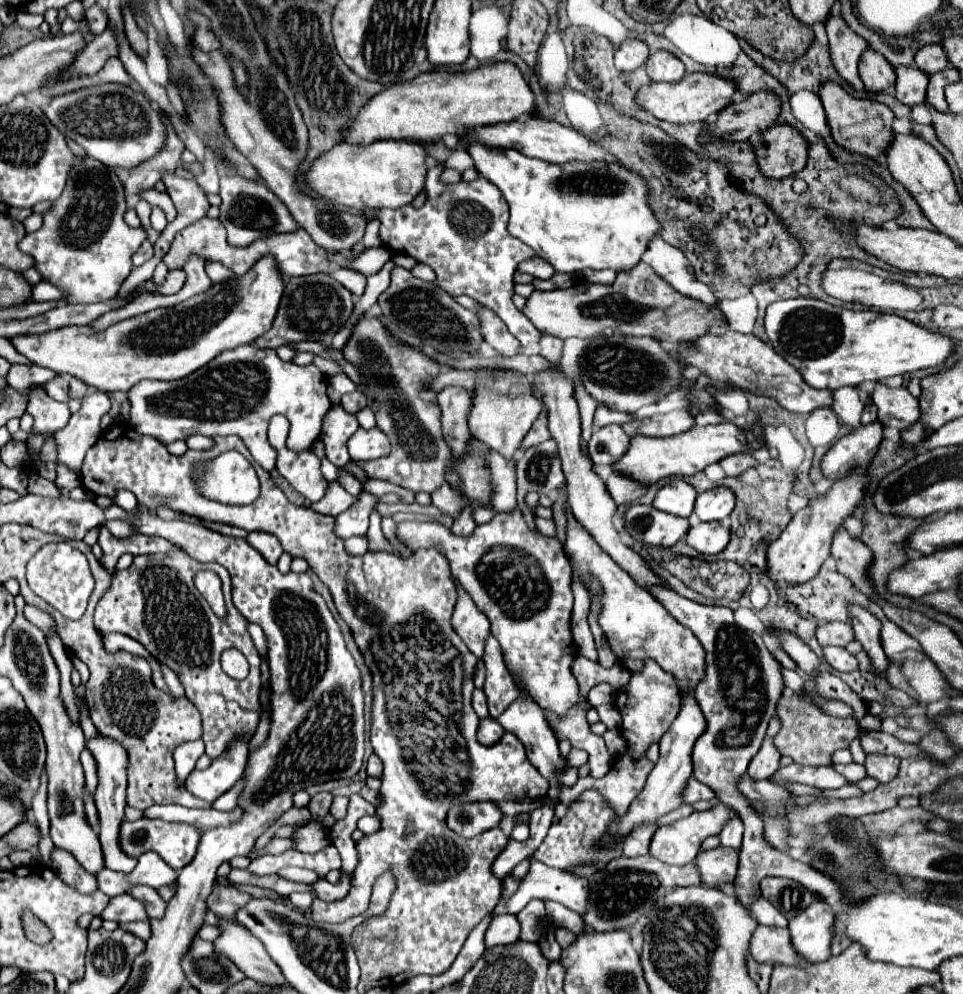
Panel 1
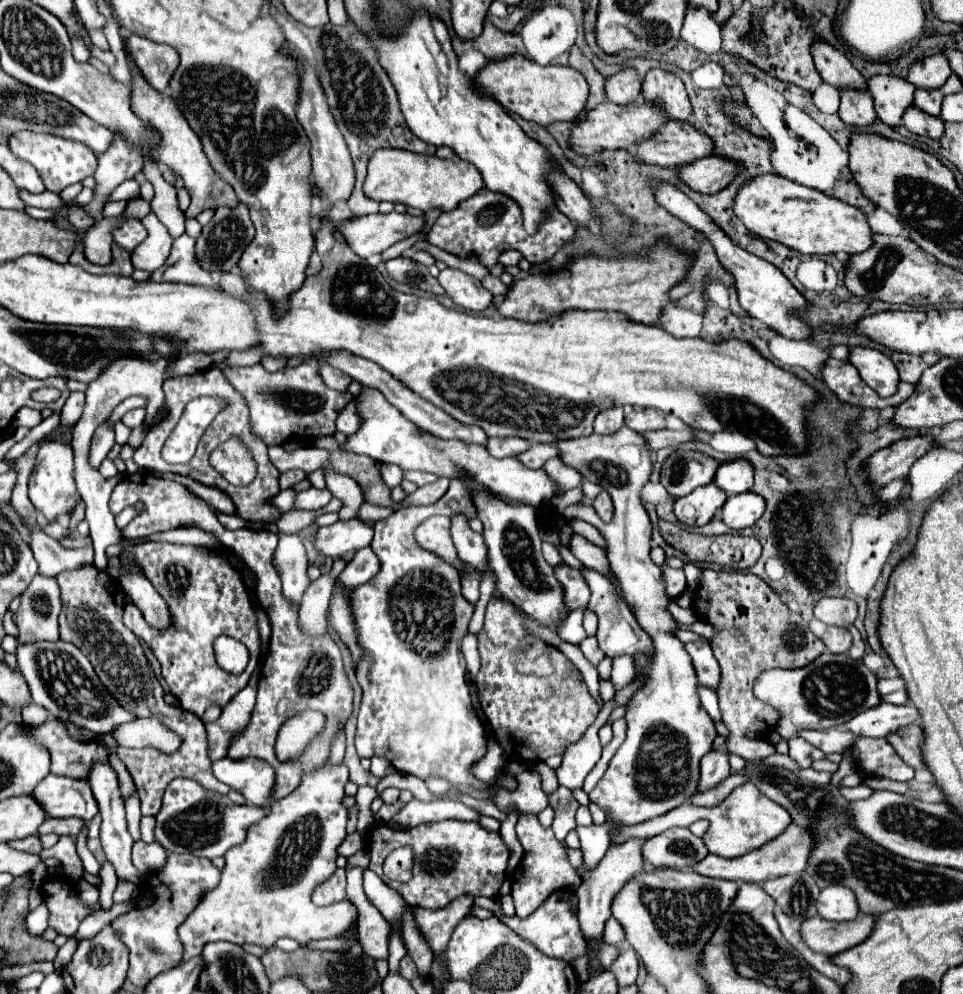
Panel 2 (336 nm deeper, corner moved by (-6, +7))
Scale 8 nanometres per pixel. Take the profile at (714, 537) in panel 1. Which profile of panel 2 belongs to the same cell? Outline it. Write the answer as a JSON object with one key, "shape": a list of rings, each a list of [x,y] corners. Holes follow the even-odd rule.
{"shape":[[[744,492],[730,496],[722,506],[722,520],[732,530],[742,530],[754,526],[756,520],[764,514],[764,498],[756,492]]]}

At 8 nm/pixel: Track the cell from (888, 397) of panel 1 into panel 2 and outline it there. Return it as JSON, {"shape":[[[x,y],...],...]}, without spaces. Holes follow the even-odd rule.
{"shape":[[[854,346],[850,348],[848,362],[858,368],[862,380],[880,396],[892,396],[896,392],[896,384],[900,382],[898,370],[884,352],[876,348]]]}

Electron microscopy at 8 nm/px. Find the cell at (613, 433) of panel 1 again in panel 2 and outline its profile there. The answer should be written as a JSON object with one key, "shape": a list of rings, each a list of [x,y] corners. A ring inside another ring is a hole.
{"shape":[[[620,406],[602,410],[594,420],[594,432],[596,434],[612,434],[622,426],[624,426],[624,414],[622,414]]]}

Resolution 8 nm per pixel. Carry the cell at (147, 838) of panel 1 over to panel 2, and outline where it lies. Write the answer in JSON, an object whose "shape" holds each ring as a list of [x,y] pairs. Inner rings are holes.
{"shape":[[[176,778],[166,788],[162,810],[156,816],[156,840],[168,852],[182,852],[212,860],[216,856],[224,856],[230,848],[242,844],[246,840],[248,828],[254,822],[262,820],[266,814],[266,808],[248,804],[240,806],[230,802],[226,796],[212,794],[200,784],[196,784],[196,780]]]}

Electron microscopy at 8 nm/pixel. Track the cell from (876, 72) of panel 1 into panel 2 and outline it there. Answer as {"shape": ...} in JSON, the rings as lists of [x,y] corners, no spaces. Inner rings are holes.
{"shape":[[[872,76],[868,80],[868,92],[874,98],[876,114],[892,128],[900,126],[902,114],[912,106],[914,90],[914,84],[896,76]]]}

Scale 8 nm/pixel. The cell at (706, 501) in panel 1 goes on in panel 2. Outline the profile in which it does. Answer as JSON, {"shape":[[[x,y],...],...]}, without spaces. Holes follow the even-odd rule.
{"shape":[[[746,458],[722,462],[718,466],[714,484],[718,488],[722,488],[728,496],[734,496],[734,494],[740,494],[740,492],[748,492],[752,488],[752,484],[754,484],[752,464],[748,464]]]}

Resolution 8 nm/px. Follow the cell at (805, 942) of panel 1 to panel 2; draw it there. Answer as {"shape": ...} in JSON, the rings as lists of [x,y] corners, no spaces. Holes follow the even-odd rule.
{"shape":[[[840,884],[824,888],[816,900],[816,908],[824,920],[834,920],[834,922],[854,920],[860,912],[856,908],[854,892],[850,892],[850,888],[844,888]]]}

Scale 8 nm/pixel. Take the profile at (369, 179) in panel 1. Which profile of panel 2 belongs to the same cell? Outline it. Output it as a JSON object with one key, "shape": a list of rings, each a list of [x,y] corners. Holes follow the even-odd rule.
{"shape":[[[390,148],[374,152],[364,182],[364,192],[370,198],[378,202],[388,200],[392,204],[404,204],[410,208],[418,208],[422,212],[428,212],[432,208],[450,212],[462,200],[474,196],[482,188],[484,184],[480,180],[480,172],[476,172],[476,168],[472,168],[472,164],[464,160],[440,160],[436,156],[424,156]]]}

